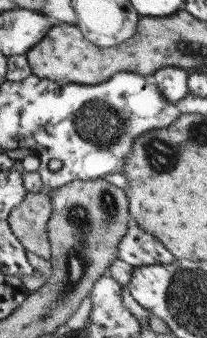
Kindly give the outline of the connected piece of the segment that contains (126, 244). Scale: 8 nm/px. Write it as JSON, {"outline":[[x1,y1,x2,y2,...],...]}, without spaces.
{"outline":[[138,226,127,228,116,246,116,258,133,268,166,265,175,260,154,235]]}

